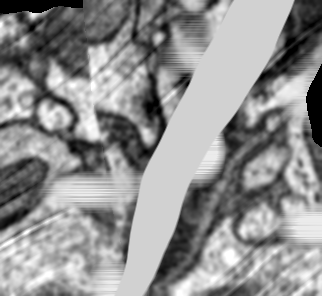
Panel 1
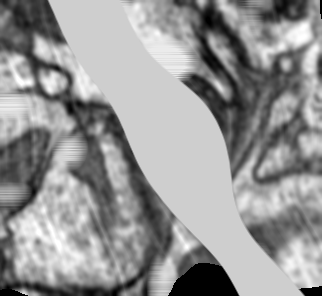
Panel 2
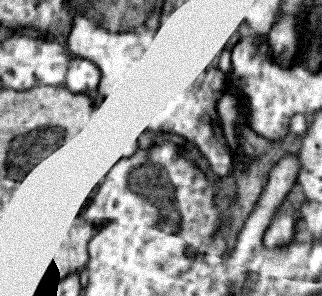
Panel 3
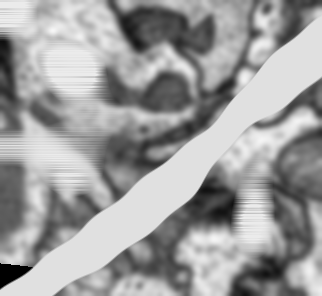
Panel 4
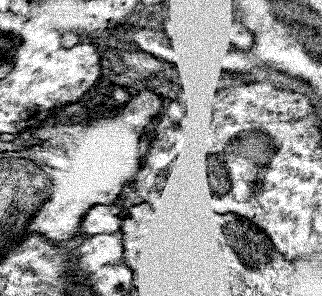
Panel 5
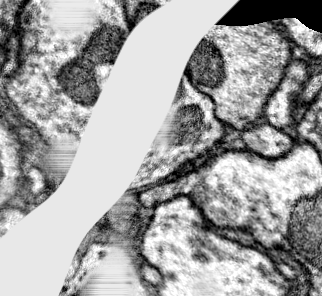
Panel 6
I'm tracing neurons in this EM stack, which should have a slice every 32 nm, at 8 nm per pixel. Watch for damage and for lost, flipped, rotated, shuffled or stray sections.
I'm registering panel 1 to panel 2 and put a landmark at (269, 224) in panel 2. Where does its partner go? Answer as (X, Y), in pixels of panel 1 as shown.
(247, 285)

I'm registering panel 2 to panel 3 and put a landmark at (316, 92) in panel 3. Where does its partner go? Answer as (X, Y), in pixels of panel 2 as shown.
(297, 35)

